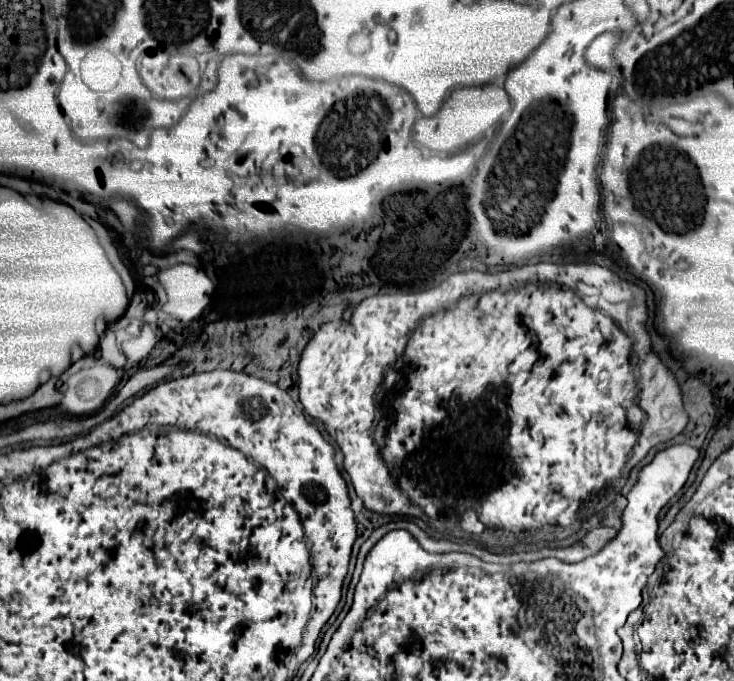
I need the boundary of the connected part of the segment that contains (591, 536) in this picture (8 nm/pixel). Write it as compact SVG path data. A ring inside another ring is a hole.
M599 526L599 528L591 528L585 536L587 536L587 556L599 552L607 540L611 540L617 534L615 528L607 528L607 526Z

